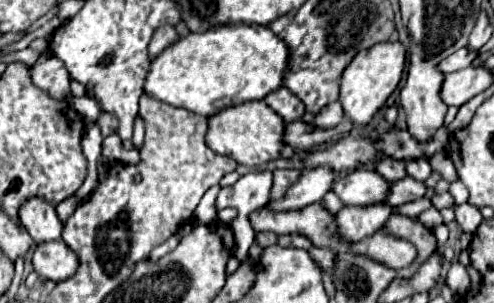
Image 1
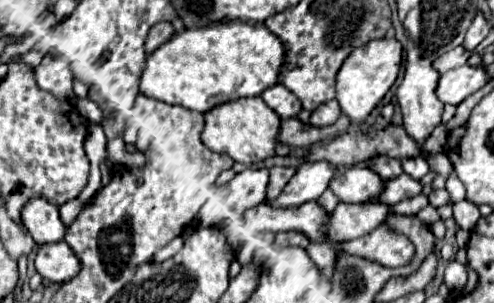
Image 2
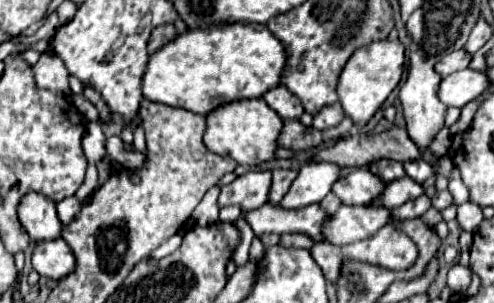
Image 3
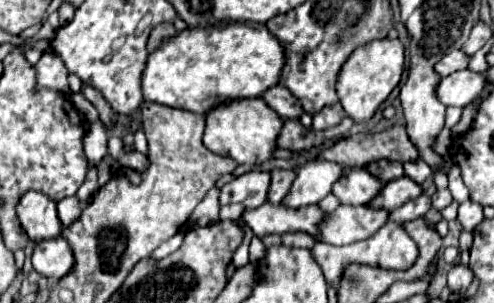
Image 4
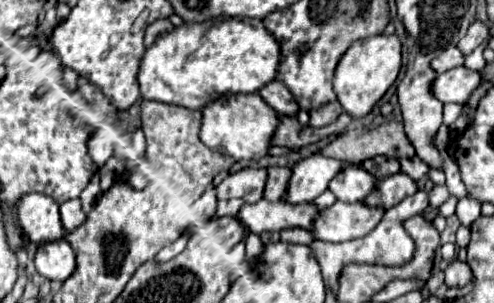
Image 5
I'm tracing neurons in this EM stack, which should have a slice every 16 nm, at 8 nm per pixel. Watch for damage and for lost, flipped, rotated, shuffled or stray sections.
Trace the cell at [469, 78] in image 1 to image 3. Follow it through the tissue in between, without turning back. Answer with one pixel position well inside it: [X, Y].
[456, 90]

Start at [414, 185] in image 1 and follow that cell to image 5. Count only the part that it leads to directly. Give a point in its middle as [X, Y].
[392, 191]

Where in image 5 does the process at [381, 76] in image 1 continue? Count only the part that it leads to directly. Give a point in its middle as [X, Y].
[366, 71]

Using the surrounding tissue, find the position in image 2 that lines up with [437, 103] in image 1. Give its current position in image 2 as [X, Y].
[434, 101]

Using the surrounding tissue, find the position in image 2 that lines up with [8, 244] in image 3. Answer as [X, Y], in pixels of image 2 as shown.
[11, 246]

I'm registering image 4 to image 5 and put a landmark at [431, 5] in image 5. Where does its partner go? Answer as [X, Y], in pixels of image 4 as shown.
[434, 8]

